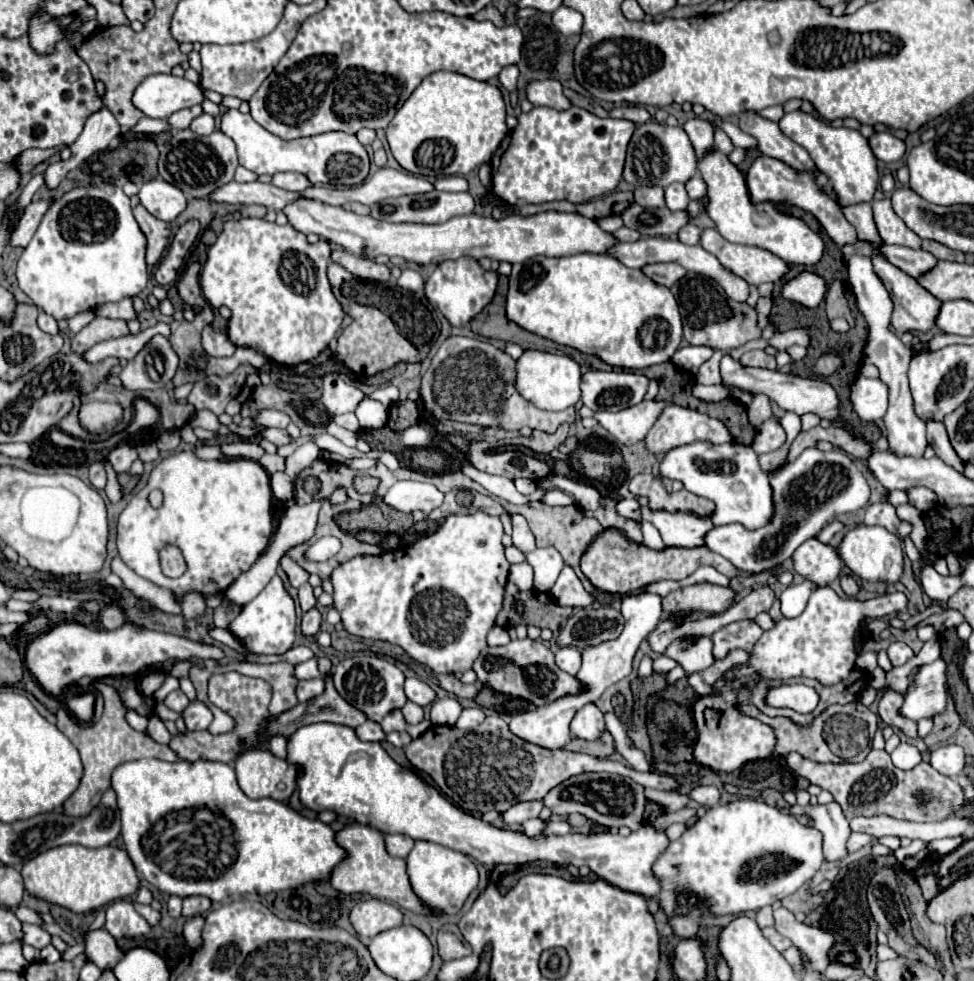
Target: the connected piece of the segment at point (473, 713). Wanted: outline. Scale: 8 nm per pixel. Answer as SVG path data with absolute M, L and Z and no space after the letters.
M465 708L457 720L457 728L463 728L463 730L473 730L475 726L479 726L481 722L485 720L485 714L483 710L479 708Z

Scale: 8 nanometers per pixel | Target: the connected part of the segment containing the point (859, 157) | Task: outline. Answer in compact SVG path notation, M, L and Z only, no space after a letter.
M801 110L785 114L779 120L779 128L787 138L791 138L799 146L803 146L811 154L817 168L829 176L839 204L849 206L849 204L873 200L873 194L875 194L875 188L879 182L877 158L873 156L867 138L863 138L859 130L833 128L827 122L823 122L821 118L817 118L813 114L805 114Z

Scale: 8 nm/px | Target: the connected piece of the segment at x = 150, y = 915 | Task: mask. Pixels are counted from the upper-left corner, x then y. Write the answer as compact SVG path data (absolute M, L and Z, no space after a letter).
M133 902L133 906L135 906L135 910L137 910L137 912L139 912L151 926L155 926L155 924L159 922L161 916L159 916L159 912L153 910L151 906L145 906L145 904L139 904L139 902Z

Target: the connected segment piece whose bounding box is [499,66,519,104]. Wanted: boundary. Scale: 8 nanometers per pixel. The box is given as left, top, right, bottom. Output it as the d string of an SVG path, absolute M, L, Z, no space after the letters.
M507 66L507 68L503 68L503 70L499 72L501 84L511 92L511 104L517 102L517 90L515 90L517 76L519 76L519 68L517 68L517 66Z

